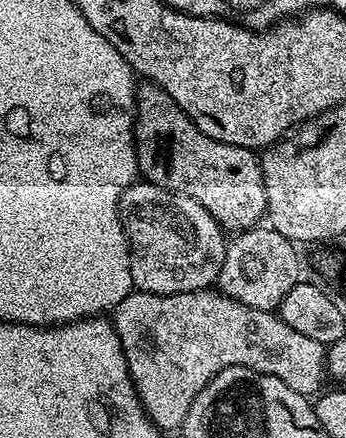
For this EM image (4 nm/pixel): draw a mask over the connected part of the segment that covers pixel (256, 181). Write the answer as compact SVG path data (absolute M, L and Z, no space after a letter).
M143 82L136 91L134 148L145 182L192 197L192 201L212 213L223 232L249 231L266 219L261 158L249 147L228 145L208 137L186 116L184 109L154 83Z

